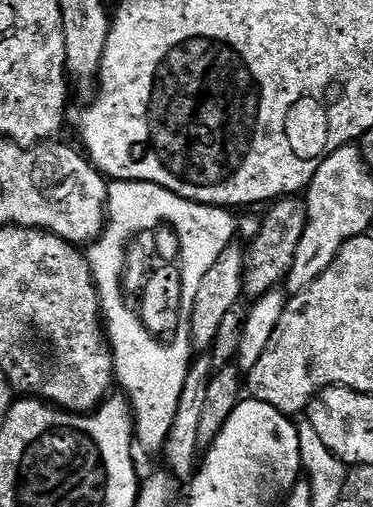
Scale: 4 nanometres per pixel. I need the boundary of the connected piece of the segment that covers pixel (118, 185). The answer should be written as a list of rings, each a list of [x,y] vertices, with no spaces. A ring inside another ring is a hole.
[[[147,181],[109,182],[106,191],[106,227],[100,238],[87,246],[86,254],[97,285],[107,341],[113,355],[114,376],[123,396],[130,402],[139,448],[161,454],[172,423],[175,422],[180,395],[184,389],[196,350],[192,338],[192,315],[196,295],[204,275],[212,271],[212,263],[223,251],[231,248],[236,237],[236,217],[229,208],[201,205],[184,199],[172,191]],[[161,226],[170,226],[179,236],[182,272],[179,325],[169,341],[164,342],[144,325],[141,316],[124,301],[124,268],[132,239],[137,233],[149,234]],[[124,296],[124,297],[123,297]],[[170,342],[170,343],[168,343]],[[166,343],[166,344],[164,344]]]

